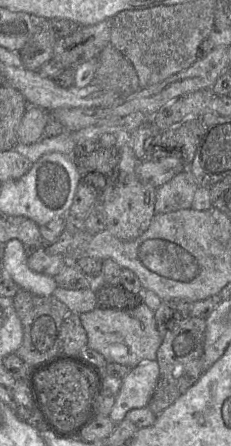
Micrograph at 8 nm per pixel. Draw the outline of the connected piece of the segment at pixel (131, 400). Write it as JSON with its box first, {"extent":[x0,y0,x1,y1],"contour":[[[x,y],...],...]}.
{"extent":[109,360,159,424],"contour":[[[156,360],[144,361],[122,379],[109,418],[118,424],[132,409],[148,407],[159,379],[159,366]]]}

